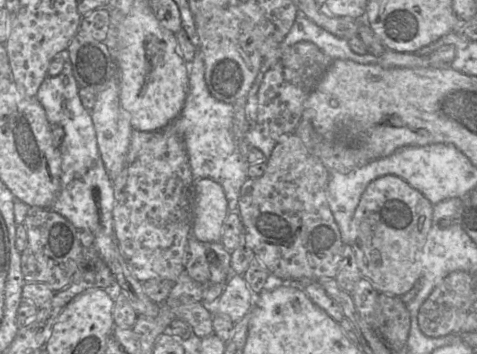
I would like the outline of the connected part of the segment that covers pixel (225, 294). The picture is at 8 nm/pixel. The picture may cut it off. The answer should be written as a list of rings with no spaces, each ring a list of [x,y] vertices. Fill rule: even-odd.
[[[232,274],[220,297],[211,303],[205,303],[205,308],[212,315],[217,312],[225,313],[236,323],[252,309],[254,298],[255,295],[243,275]]]

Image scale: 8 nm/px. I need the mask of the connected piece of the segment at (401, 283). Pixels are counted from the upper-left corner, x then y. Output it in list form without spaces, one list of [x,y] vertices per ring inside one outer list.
[[[382,175],[367,185],[350,222],[350,246],[354,251],[356,263],[361,275],[368,279],[379,293],[400,297],[408,292],[422,275],[423,251],[432,224],[432,213],[433,204],[420,191],[396,175]]]

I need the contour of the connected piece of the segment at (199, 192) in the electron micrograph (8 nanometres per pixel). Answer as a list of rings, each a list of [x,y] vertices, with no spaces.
[[[213,179],[195,181],[192,199],[191,235],[202,242],[222,239],[222,226],[229,209],[223,187]]]

